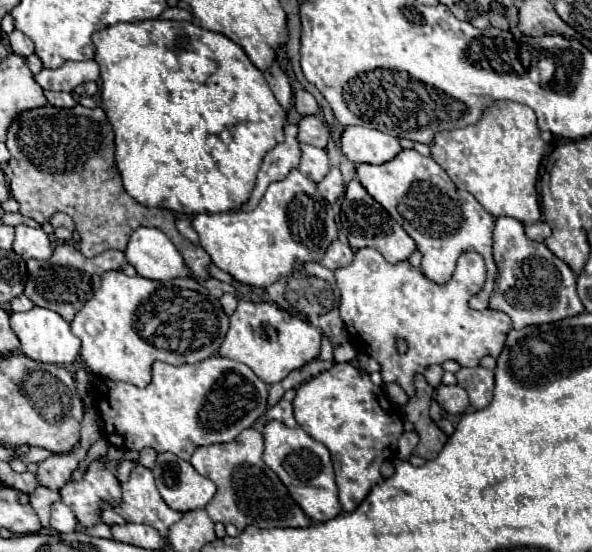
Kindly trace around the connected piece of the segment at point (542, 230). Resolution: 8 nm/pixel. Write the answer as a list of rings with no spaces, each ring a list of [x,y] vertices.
[[[538,221],[538,223],[528,223],[528,225],[524,225],[524,229],[526,229],[526,235],[532,239],[532,241],[544,241],[544,239],[548,239],[550,237],[550,227],[548,227],[548,223],[544,223],[544,221]]]

